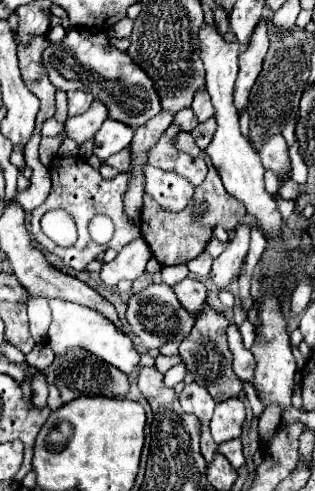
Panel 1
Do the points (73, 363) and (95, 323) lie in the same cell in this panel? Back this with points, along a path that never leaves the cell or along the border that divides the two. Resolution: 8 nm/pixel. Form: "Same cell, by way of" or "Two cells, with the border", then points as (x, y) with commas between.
Two cells, with the border (56, 356), (65, 356), (69, 351), (84, 349), (89, 355), (94, 355), (106, 364), (118, 367), (118, 370), (128, 375)

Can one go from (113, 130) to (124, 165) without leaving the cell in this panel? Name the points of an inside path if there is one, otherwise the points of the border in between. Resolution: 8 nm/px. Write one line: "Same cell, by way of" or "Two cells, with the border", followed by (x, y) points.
Two cells, with the border (103, 161), (106, 160), (106, 158), (109, 158), (110, 156), (113, 156), (114, 154), (121, 152), (124, 148), (129, 147)

